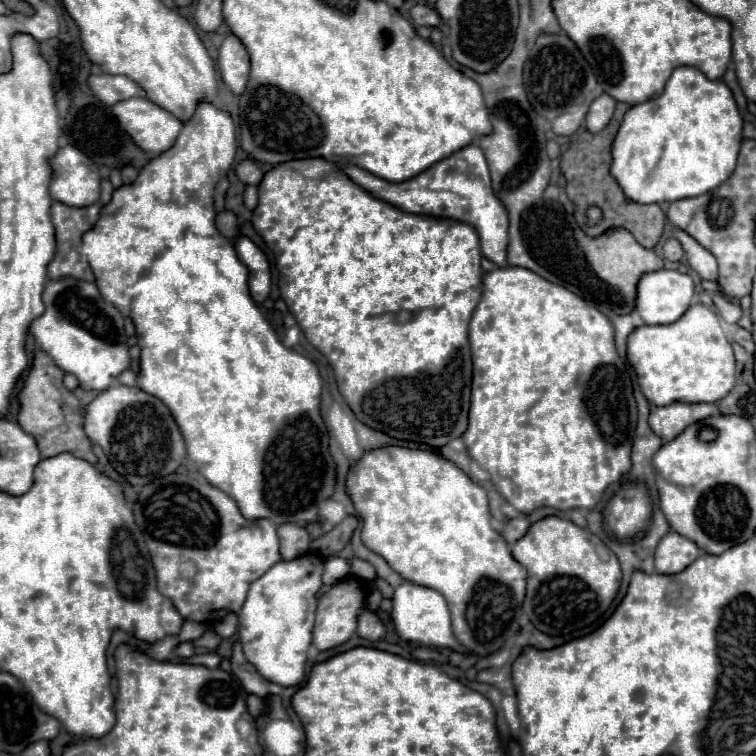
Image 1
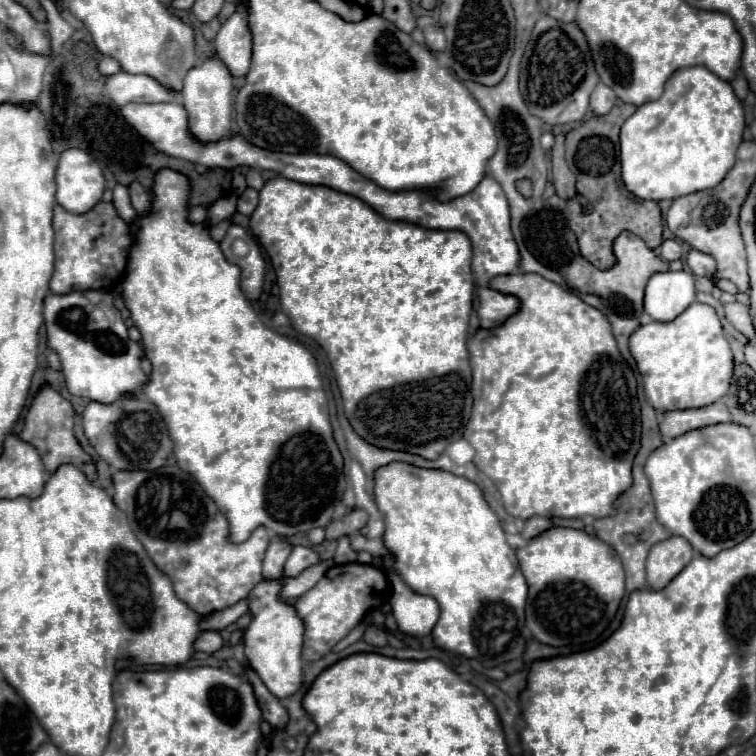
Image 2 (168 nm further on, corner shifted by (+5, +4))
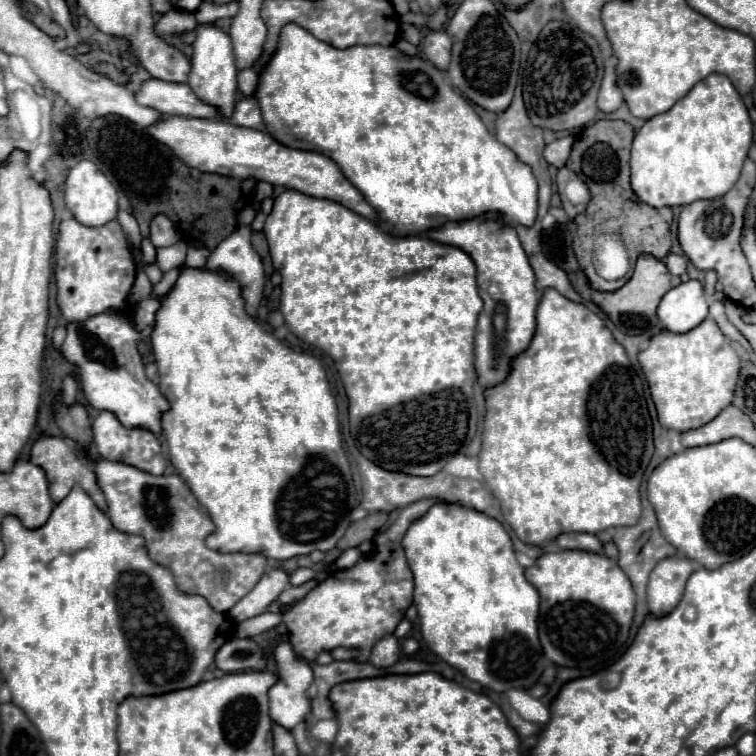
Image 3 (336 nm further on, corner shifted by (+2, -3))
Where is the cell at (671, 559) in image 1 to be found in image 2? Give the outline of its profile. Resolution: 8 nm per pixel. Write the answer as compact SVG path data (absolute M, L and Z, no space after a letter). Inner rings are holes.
M671 536L651 546L647 558L647 584L655 590L667 586L693 558L693 546L679 536Z

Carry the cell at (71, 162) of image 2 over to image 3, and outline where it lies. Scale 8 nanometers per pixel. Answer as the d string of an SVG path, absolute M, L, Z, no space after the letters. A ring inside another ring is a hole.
M86 159L80 161L74 169L70 169L68 179L64 183L64 199L66 199L66 207L72 211L74 219L88 227L102 227L102 225L106 225L106 221L116 219L116 213L118 213L116 187L96 167L96 163L86 161Z

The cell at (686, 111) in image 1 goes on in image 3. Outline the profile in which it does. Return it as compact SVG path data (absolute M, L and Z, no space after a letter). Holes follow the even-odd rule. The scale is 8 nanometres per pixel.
M712 73L694 89L682 97L670 111L648 119L642 129L636 133L632 143L632 189L634 193L652 207L674 207L688 205L698 199L716 199L728 193L740 177L742 163L748 157L748 149L752 145L754 129L748 115L748 109L734 89L732 81L726 75Z

